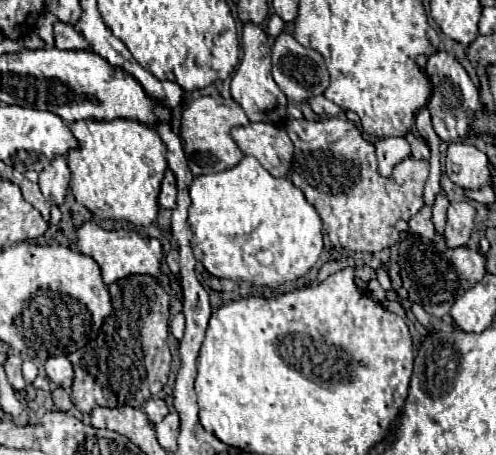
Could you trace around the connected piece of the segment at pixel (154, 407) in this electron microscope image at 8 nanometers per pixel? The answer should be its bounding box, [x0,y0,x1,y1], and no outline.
[145,399,169,425]

